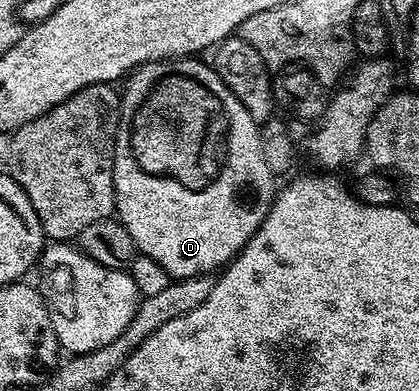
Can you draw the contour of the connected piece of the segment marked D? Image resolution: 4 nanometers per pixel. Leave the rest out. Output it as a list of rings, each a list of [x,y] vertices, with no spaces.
[[[201,58],[142,64],[124,84],[113,159],[116,219],[127,226],[138,253],[155,258],[172,279],[224,269],[259,230],[273,205],[275,178],[263,159],[258,121],[243,110],[243,102],[227,90],[223,78]]]

